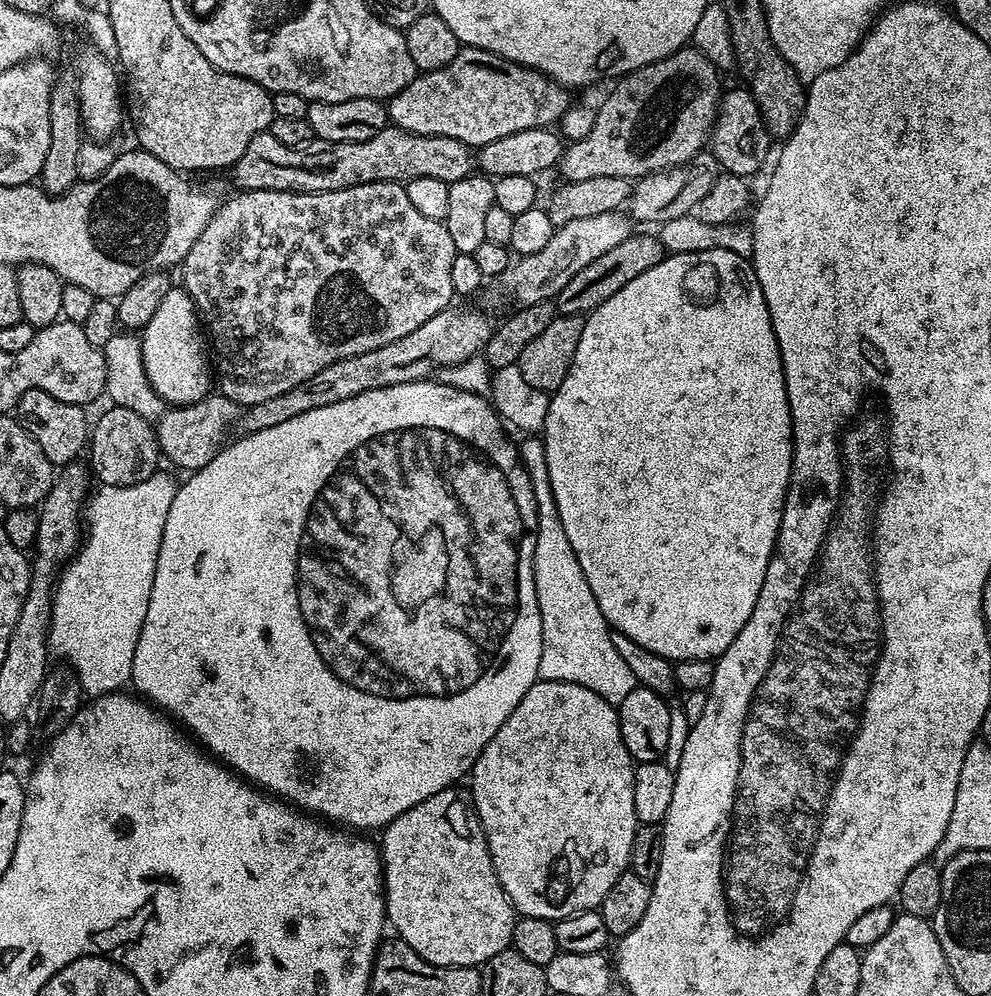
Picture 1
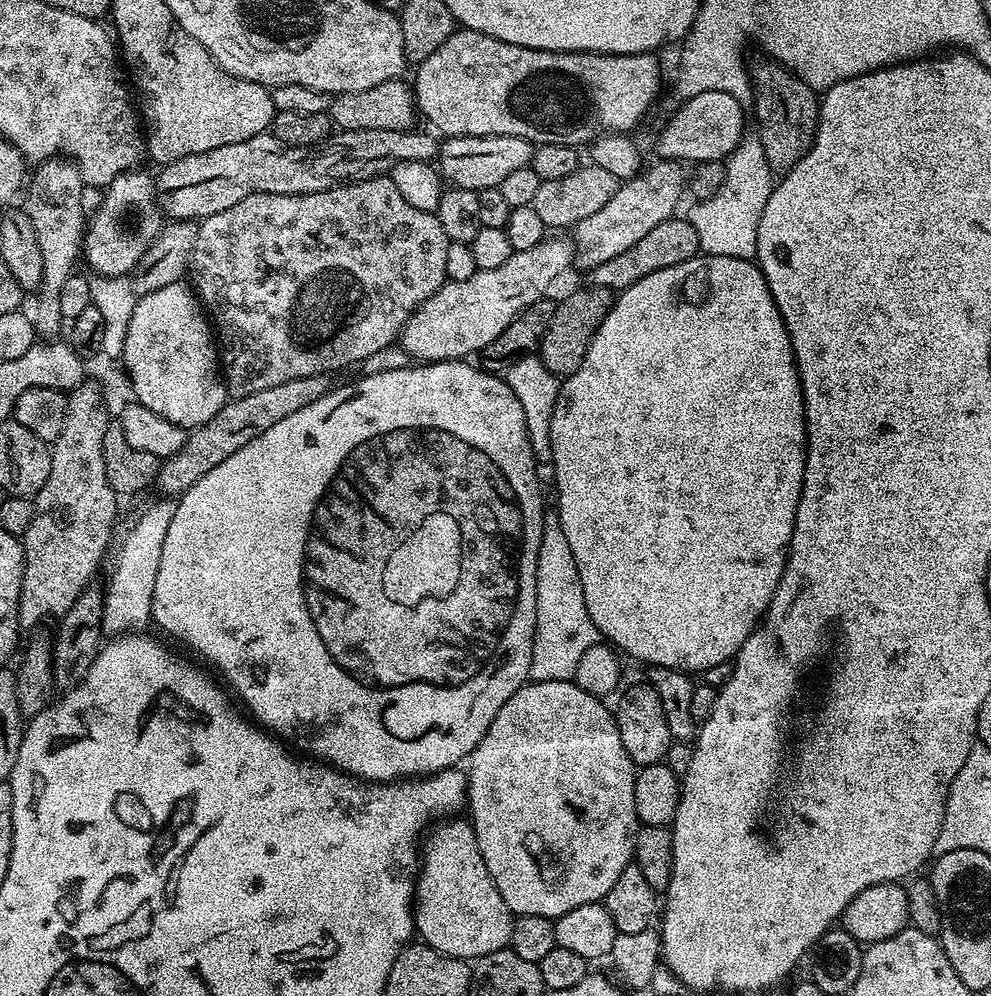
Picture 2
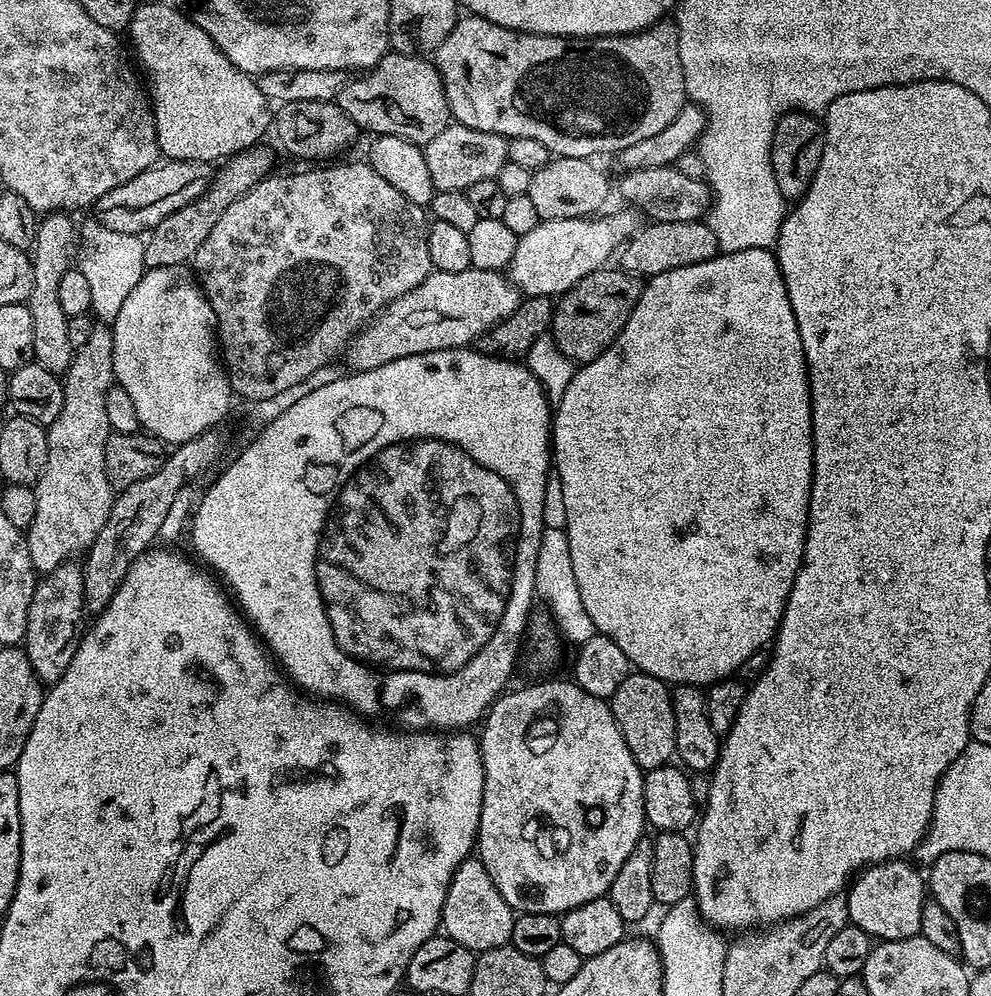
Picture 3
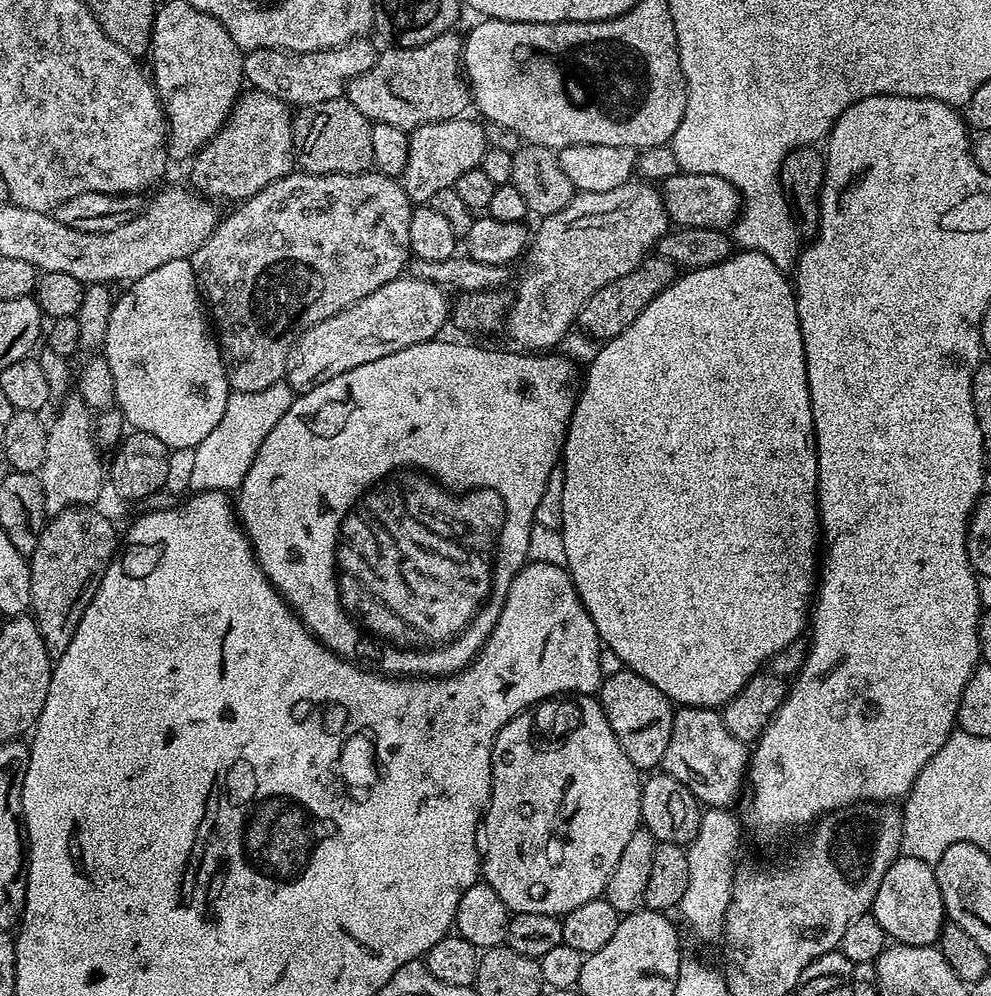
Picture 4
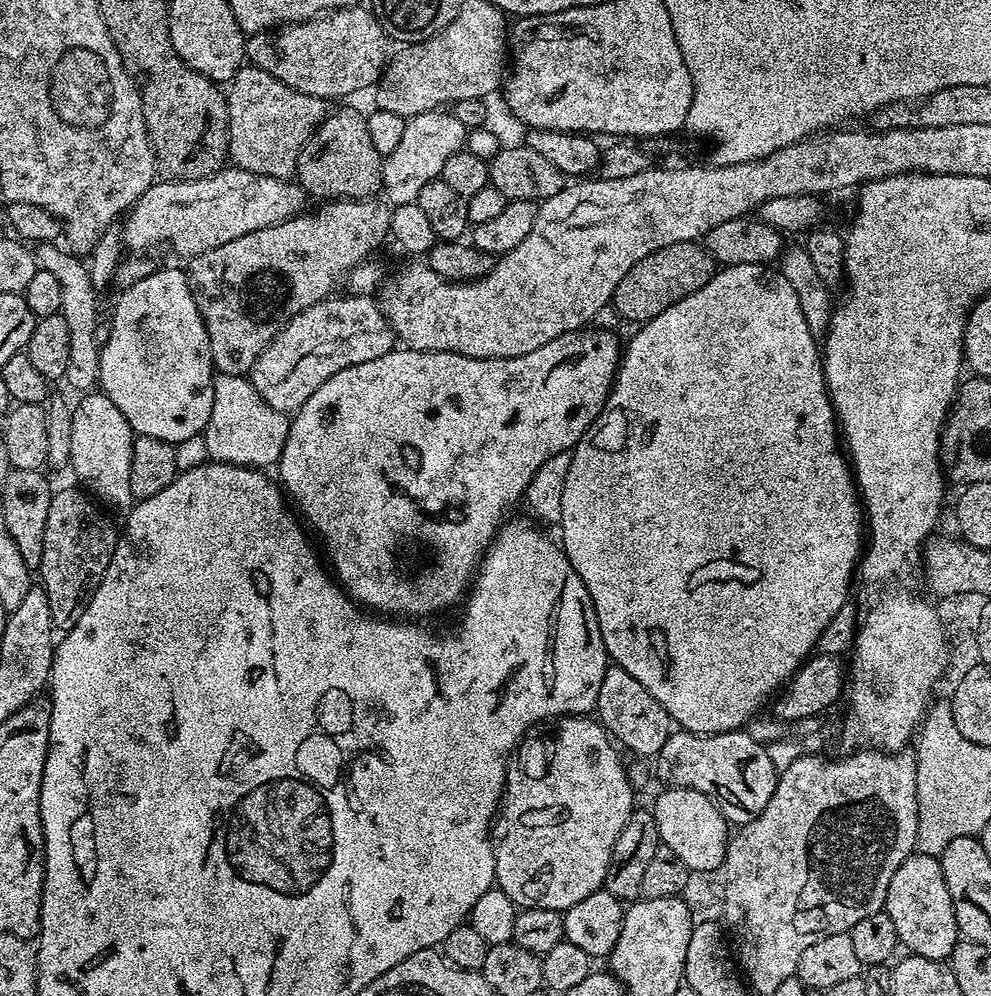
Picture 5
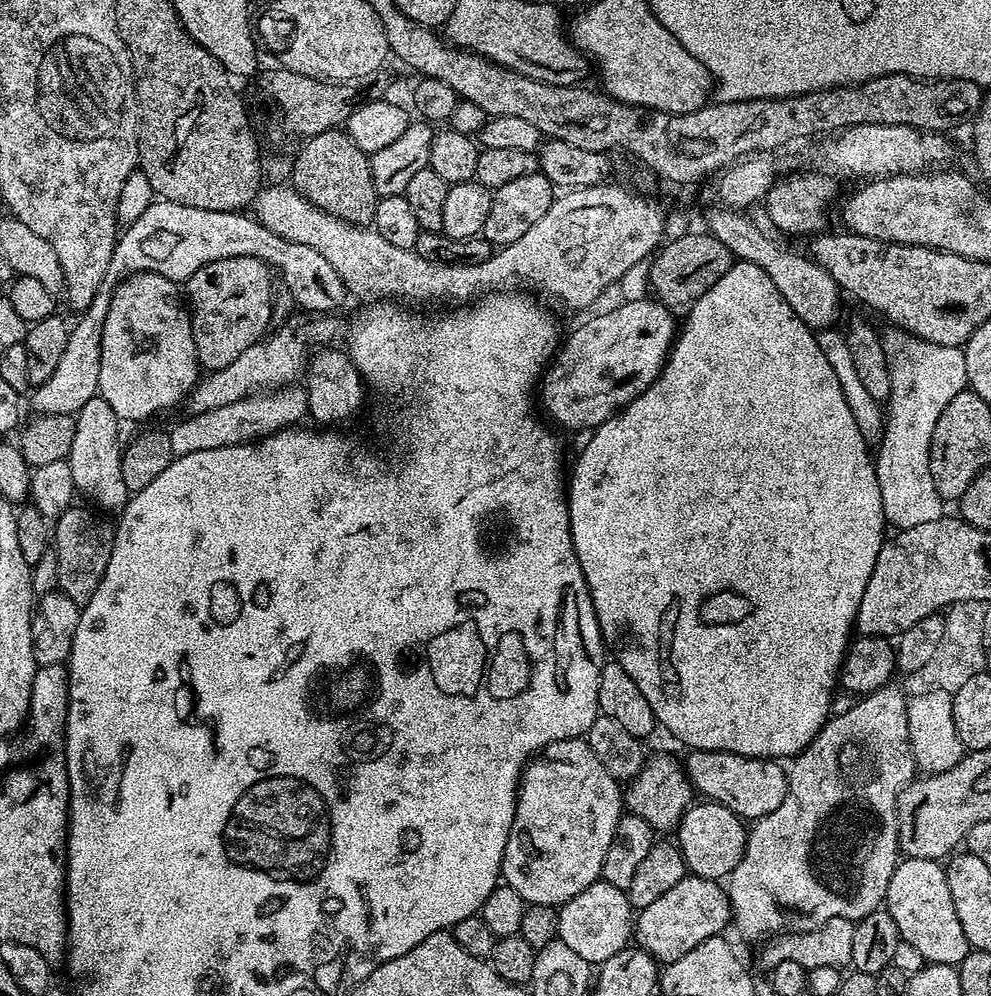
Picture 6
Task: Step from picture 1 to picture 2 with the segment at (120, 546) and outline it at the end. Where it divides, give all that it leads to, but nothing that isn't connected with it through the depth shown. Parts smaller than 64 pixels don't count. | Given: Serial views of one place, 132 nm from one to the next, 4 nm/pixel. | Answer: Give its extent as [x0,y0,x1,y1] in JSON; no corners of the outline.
[104,498,176,634]

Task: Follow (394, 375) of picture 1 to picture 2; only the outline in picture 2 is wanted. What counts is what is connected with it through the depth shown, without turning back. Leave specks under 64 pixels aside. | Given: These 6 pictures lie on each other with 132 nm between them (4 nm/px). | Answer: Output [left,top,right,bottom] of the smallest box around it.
[155,375,330,498]

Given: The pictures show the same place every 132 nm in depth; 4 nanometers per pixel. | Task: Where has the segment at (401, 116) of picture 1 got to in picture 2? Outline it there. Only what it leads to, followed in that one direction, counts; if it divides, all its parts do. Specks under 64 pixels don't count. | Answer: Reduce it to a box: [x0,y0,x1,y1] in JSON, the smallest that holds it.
[414,28,660,146]

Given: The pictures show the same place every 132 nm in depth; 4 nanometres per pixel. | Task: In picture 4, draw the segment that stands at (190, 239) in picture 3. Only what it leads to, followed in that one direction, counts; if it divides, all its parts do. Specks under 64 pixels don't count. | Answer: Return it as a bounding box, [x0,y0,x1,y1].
[191,90,296,202]

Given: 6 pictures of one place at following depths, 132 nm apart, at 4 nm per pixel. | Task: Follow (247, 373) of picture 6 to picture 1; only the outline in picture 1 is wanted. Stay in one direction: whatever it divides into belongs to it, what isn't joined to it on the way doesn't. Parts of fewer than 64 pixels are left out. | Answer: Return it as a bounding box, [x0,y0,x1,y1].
[498,211,634,308]

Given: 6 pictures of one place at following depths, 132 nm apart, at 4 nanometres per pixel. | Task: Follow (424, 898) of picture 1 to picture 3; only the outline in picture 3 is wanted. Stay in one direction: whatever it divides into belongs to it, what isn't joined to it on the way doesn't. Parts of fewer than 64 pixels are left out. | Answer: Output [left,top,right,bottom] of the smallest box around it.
[440,858,515,954]

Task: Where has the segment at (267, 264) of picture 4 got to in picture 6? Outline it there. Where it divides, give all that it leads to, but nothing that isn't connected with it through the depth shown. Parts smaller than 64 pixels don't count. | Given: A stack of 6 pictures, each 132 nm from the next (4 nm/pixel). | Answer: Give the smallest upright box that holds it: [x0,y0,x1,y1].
[186,256,274,369]

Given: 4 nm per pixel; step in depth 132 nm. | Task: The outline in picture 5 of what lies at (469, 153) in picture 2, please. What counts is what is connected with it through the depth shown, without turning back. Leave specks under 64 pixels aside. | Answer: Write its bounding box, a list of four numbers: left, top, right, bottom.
[382,110,469,206]

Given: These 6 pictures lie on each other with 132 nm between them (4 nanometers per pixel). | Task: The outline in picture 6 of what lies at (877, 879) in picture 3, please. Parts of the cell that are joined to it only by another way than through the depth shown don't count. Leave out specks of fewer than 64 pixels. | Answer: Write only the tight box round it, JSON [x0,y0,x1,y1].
[886,858,970,966]

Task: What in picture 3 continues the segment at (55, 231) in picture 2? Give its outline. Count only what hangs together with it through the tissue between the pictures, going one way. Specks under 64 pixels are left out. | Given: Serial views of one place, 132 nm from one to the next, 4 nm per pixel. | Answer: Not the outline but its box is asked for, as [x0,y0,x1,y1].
[26,213,78,375]

